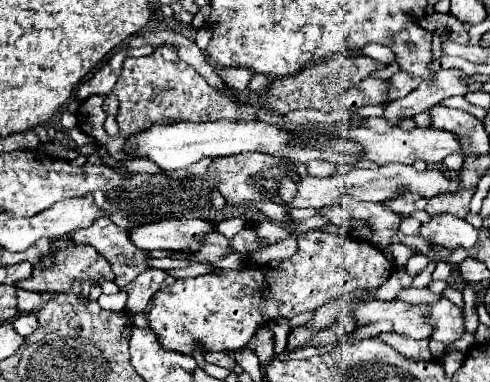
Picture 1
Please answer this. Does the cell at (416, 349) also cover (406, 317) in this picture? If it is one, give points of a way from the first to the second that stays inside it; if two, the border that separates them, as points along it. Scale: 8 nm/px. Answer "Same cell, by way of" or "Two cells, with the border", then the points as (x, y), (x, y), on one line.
Two cells, with the border (392, 330), (394, 332), (400, 333), (401, 335), (412, 337), (416, 340), (426, 338), (431, 339)

